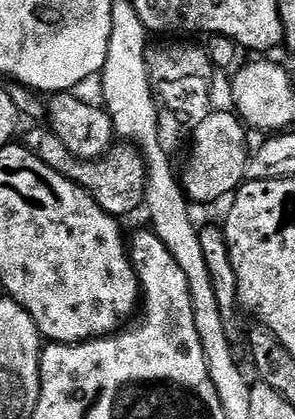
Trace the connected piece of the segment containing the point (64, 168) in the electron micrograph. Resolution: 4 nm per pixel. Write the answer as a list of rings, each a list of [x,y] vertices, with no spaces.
[[[33,127],[33,130],[23,138],[25,148],[39,159],[43,159],[47,167],[51,167],[56,173],[73,182],[77,188],[90,193],[104,213],[108,213],[111,217],[124,219],[128,213],[142,208],[145,199],[146,166],[141,153],[132,144],[114,144],[105,156],[95,161],[83,161],[71,151],[67,151],[65,144],[53,134],[52,129],[37,128],[41,127]]]

